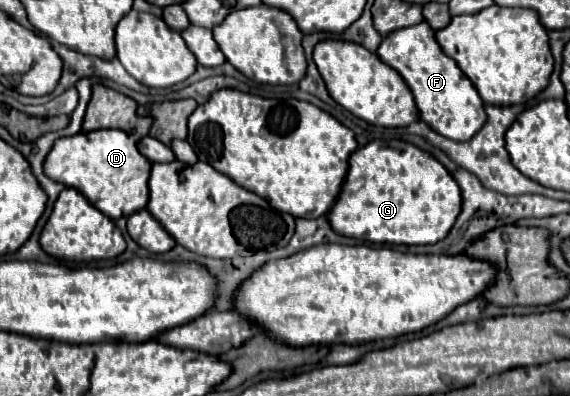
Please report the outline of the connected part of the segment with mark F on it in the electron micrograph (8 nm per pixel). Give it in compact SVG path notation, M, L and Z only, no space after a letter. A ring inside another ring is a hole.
M427 22L391 32L381 42L377 54L385 64L395 68L403 76L413 92L421 120L427 122L441 136L465 142L471 140L485 124L487 114L479 92L475 90L471 80L459 70L457 62L443 54L441 46L435 42L435 32L431 30L431 26L427 26Z

